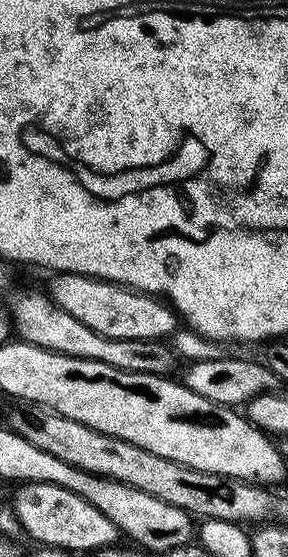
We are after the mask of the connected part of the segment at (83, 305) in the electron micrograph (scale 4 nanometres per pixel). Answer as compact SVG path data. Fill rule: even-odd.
M67 271L51 274L49 278L48 294L52 302L60 305L64 313L76 317L76 321L88 325L88 329L93 329L109 339L166 341L180 327L178 312L159 296L148 295L145 291L134 291L131 287L121 287L119 283L109 283L103 279L93 279L87 275Z

